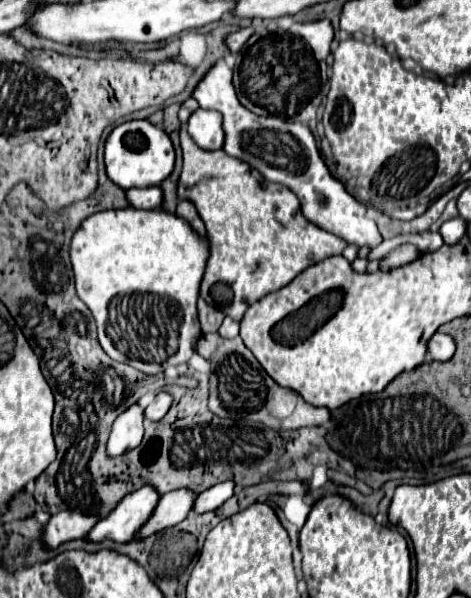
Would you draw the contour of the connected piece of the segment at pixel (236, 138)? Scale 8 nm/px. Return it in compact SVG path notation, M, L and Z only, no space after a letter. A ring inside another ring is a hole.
M219 59L205 73L205 77L195 85L191 97L199 103L201 109L197 109L189 117L187 131L201 149L215 151L223 147L227 155L253 165L253 169L263 173L267 181L289 187L297 195L301 203L301 213L305 215L305 219L317 225L319 229L325 229L341 237L343 241L347 241L347 245L373 249L383 241L377 229L377 223L367 217L365 205L361 205L355 197L351 197L345 191L343 183L331 177L327 165L323 163L317 151L315 137L309 131L309 127L301 123L283 121L279 117L259 117L249 109L245 109L235 95L233 71L225 65L223 59ZM207 109L215 109L215 111L207 111ZM217 111L223 115L225 133L221 127L221 115ZM223 139L225 139L225 145L223 145Z

